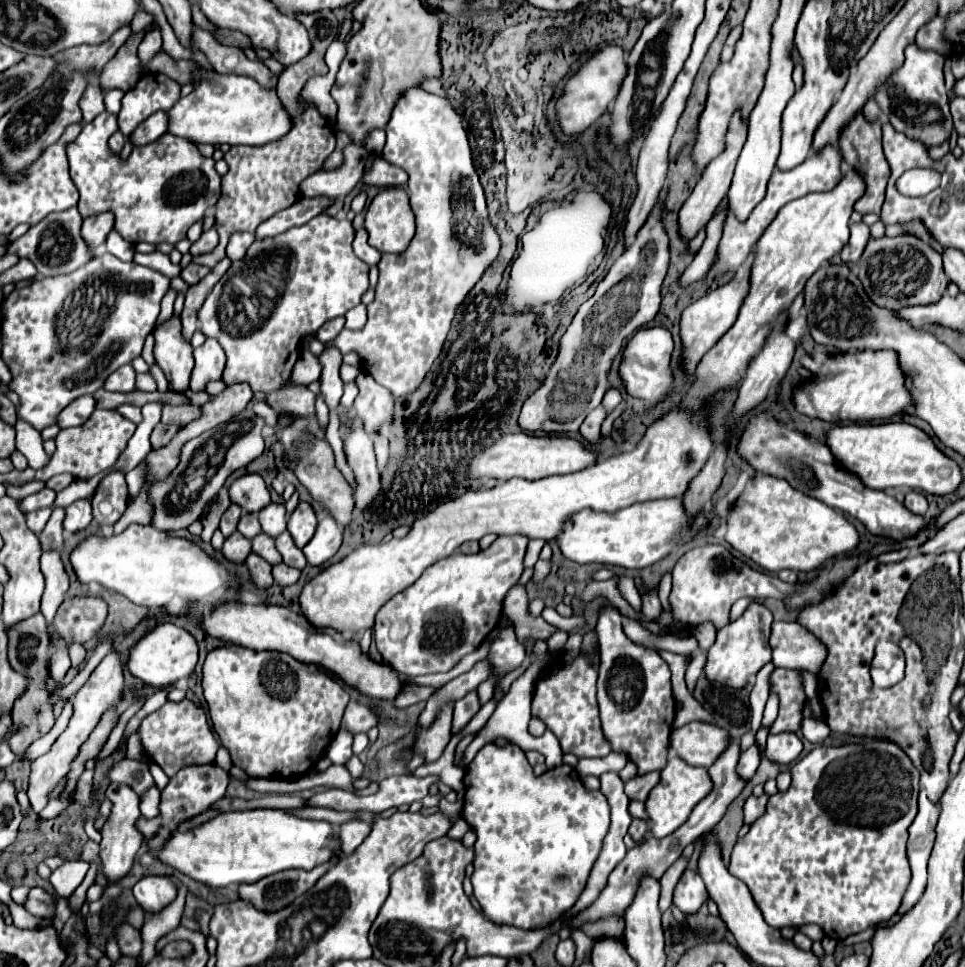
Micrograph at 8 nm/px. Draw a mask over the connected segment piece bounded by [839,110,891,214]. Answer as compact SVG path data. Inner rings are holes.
M859 110L859 114L853 116L853 120L849 124L845 124L845 128L841 130L841 138L839 138L839 148L843 154L843 160L857 172L863 174L865 178L865 194L855 202L855 212L859 214L879 214L881 212L881 204L885 200L885 186L889 180L889 164L883 156L883 148L881 148L881 122L875 120L867 120L863 116L863 110Z

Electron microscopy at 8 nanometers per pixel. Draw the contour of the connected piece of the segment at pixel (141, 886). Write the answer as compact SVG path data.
M147 876L133 886L133 896L145 912L159 914L165 906L169 906L175 900L177 886L169 878Z

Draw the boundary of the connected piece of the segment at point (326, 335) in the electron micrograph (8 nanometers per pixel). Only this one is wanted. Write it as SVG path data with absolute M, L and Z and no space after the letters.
M343 316L325 322L325 324L317 330L317 338L319 338L319 340L333 340L333 338L343 330L343 324L345 324L345 318L343 318Z

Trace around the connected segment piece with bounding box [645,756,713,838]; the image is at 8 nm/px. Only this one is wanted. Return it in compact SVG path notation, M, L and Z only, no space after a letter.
M673 756L667 762L667 766L661 770L661 782L649 792L649 798L645 800L645 810L647 810L649 822L651 822L651 834L655 838L665 838L671 832L675 832L689 818L695 804L711 792L711 788L713 788L713 782L705 768L689 766L689 764L681 762L681 758Z

